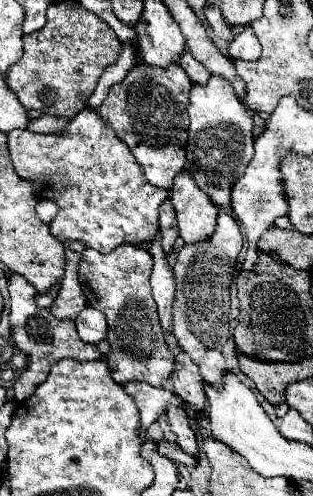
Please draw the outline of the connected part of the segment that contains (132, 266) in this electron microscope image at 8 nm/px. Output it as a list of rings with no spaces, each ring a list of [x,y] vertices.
[[[119,245],[111,253],[99,253],[95,249],[85,249],[79,263],[79,283],[91,307],[107,315],[107,341],[111,343],[111,353],[107,355],[107,365],[111,377],[117,383],[145,381],[153,387],[161,387],[173,373],[175,357],[167,349],[163,327],[159,323],[157,305],[151,295],[149,275],[153,269],[151,253],[135,245]]]

